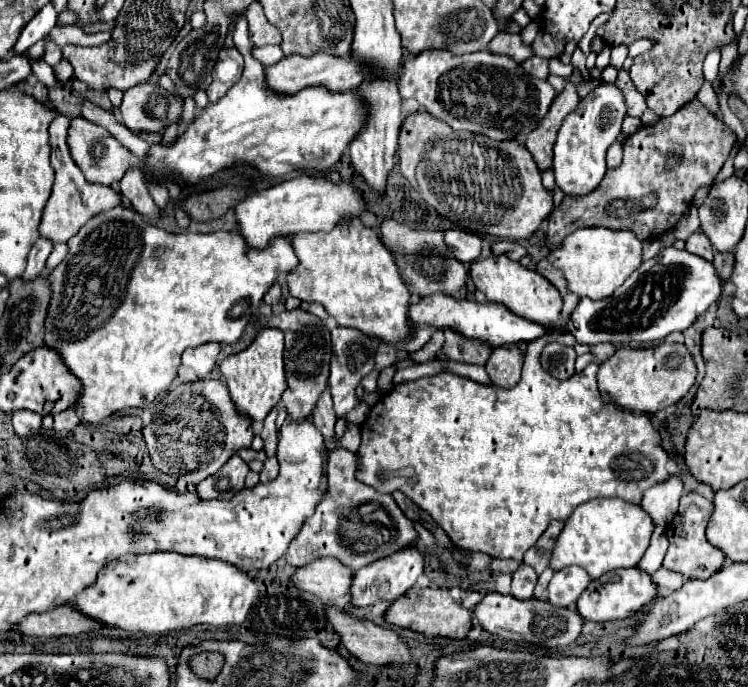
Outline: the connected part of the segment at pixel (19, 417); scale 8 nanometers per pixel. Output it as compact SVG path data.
M14 411L12 423L14 423L16 435L24 437L42 425L42 415L34 415L34 411Z

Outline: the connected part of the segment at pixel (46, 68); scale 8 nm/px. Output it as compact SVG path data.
M38 59L32 63L34 67L34 75L38 77L38 81L42 81L46 87L62 87L62 83L58 81L58 77L54 75L54 69L44 61L44 59Z

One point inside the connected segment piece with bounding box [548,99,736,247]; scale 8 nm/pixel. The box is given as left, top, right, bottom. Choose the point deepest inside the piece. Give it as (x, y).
(664, 165)

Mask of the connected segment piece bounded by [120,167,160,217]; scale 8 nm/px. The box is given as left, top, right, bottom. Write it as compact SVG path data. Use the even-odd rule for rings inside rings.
M130 167L130 171L120 181L120 189L122 189L126 201L130 201L138 213L148 215L148 217L158 217L160 215L156 203L152 201L150 193L144 185L140 167Z

